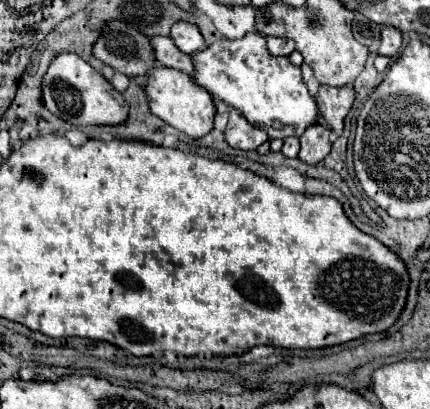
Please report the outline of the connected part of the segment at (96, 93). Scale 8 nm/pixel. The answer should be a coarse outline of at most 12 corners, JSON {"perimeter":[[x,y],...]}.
{"perimeter":[[72,52],[52,60],[42,102],[76,126],[120,124],[118,90]]}

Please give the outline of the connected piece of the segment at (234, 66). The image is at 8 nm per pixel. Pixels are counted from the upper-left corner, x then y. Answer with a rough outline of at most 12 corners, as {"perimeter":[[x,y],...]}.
{"perimeter":[[260,34],[192,54],[194,82],[270,138],[316,102]]}

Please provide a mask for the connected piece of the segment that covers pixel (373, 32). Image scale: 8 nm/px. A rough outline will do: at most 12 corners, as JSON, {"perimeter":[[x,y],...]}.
{"perimeter":[[354,14],[352,32],[360,44],[376,48],[380,26]]}

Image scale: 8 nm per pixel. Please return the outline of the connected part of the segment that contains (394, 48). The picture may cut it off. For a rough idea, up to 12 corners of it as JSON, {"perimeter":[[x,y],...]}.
{"perimeter":[[382,30],[378,54],[394,58],[402,46],[402,32]]}

